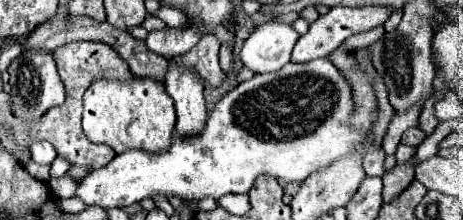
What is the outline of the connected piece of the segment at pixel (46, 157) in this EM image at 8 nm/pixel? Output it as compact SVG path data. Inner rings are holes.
M32 142L30 144L30 154L32 154L32 160L36 164L46 164L46 166L50 166L52 160L56 158L56 150L48 142Z

